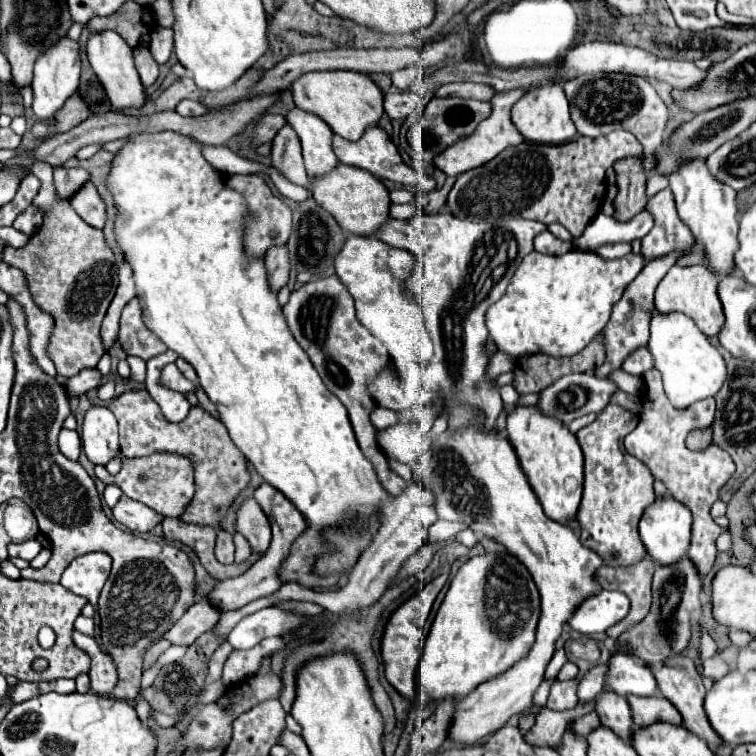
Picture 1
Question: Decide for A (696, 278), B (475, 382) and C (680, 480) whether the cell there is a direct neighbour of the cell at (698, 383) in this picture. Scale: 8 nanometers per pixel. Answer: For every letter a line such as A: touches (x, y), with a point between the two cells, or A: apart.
A: touches (688, 316)
B: apart
C: touches (668, 397)

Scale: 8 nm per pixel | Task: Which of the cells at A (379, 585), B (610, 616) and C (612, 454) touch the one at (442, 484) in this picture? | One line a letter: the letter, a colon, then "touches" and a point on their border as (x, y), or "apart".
A: touches (432, 492)
B: touches (579, 604)
C: touches (590, 549)

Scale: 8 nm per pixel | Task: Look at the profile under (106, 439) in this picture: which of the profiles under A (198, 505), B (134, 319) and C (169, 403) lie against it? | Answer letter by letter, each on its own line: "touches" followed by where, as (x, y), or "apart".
A: touches (117, 426)
B: apart
C: apart

